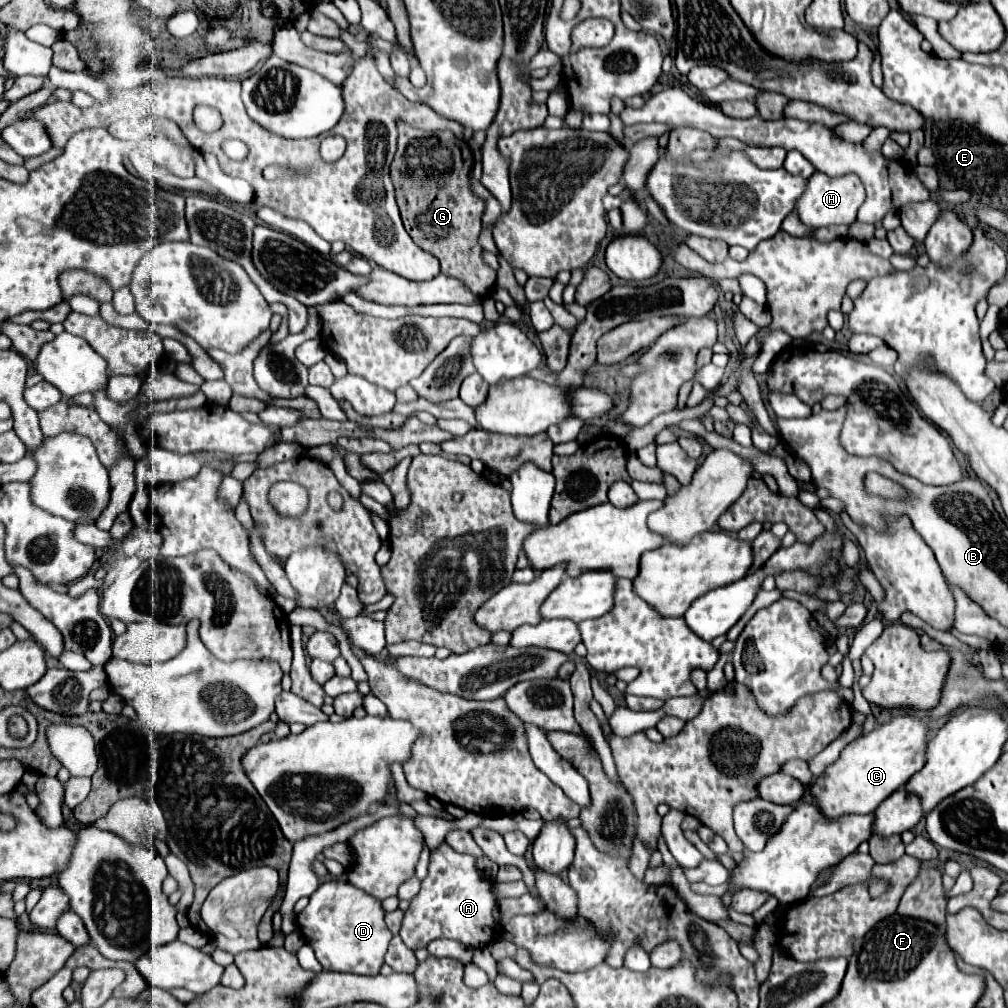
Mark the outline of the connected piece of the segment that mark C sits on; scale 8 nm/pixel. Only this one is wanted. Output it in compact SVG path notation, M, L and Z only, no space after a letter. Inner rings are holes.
M899 715L893 717L889 723L879 725L877 729L873 729L869 735L863 735L855 741L851 741L839 755L839 759L835 763L831 763L823 775L819 775L813 783L811 783L811 799L813 803L819 807L819 811L823 811L823 815L827 819L835 819L841 815L865 815L865 813L873 813L881 801L885 801L893 791L897 791L899 787L903 787L911 775L915 775L923 765L925 765L925 745L927 745L927 731L929 725L925 719L919 717L911 717L911 715Z

